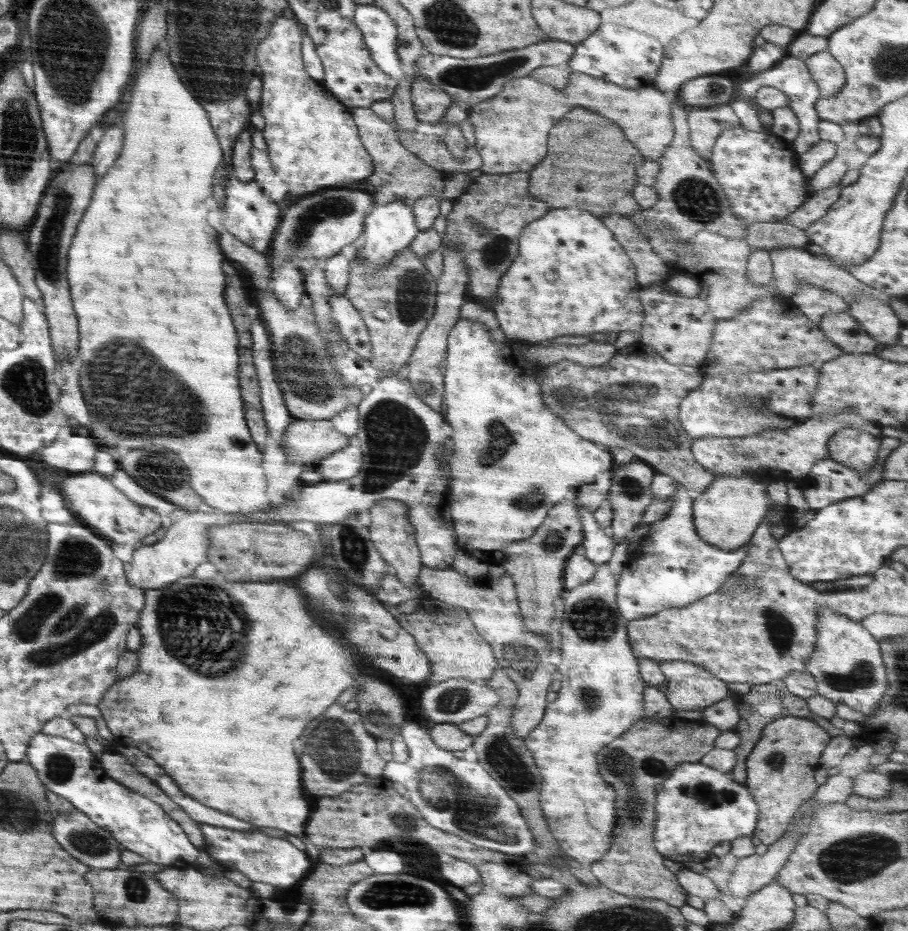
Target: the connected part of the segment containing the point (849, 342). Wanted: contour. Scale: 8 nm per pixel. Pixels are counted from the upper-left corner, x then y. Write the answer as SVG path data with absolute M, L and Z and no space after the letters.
M848 312L824 314L818 322L818 328L834 346L842 348L846 354L870 355L878 346L878 342L870 338L862 324Z

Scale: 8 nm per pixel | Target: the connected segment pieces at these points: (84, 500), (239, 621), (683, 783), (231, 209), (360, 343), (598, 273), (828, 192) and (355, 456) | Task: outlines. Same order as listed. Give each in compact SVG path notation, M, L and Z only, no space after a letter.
M100 474L70 476L64 480L62 490L72 504L72 510L78 512L90 526L96 526L92 528L96 535L104 539L107 544L112 543L112 548L116 548L116 556L120 556L120 560L129 564L135 550L143 544L149 545L150 536L162 527L160 522L163 520L158 512L133 501L108 478Z
M192 575L170 584L168 588L146 590L145 606L142 608L142 614L136 626L142 636L142 647L135 652L138 656L136 672L125 678L116 679L116 683L108 687L108 691L104 693L104 699L98 703L97 707L106 721L105 729L116 734L116 741L124 742L126 746L134 746L142 750L144 754L148 752L148 756L180 786L180 790L192 796L194 800L198 800L200 804L210 806L218 812L230 814L234 818L240 818L244 822L250 822L254 826L284 830L302 840L306 837L305 826L306 820L309 820L310 810L308 810L308 800L300 784L300 764L298 764L296 752L292 750L294 742L300 738L306 724L314 720L316 716L320 716L328 706L332 706L340 694L352 685L353 680L361 673L360 664L356 660L358 652L354 652L350 644L334 638L330 632L326 632L322 624L314 620L314 616L304 606L300 590L296 590L294 586L296 584L291 578L256 580L254 584L252 581L232 581L232 584L226 584L226 582L216 582L216 579L198 582Z
M700 761L674 767L656 793L654 846L664 858L679 863L703 863L720 842L753 836L758 824L758 805L747 785L738 784L731 773L706 766Z
M230 176L224 187L227 192L224 206L222 208L216 206L216 208L226 231L241 240L246 246L254 248L256 252L268 253L281 218L278 205L262 193L256 178L252 178L250 182L244 184L236 177Z
M330 294L328 302L332 309L333 320L350 348L362 358L370 360L372 357L370 331L361 318L360 312L354 308L345 294Z
M579 207L570 208L554 208L550 209L542 218L530 222L528 226L519 236L518 256L512 260L512 264L508 266L506 274L500 278L498 284L498 294L496 298L492 299L491 306L493 307L496 320L498 320L500 328L508 341L517 341L531 344L538 344L544 340L551 340L556 336L564 335L578 335L578 336L591 336L596 332L632 332L641 336L642 322L644 322L644 307L640 302L639 295L643 287L638 284L636 276L636 268L632 264L627 252L618 244L612 230L608 230L602 224L601 217L590 214L588 210Z
M836 185L810 194L803 206L786 216L786 222L805 231L811 224L820 220L828 212L829 206L832 206L832 203L840 198L842 190L843 188Z
M346 445L339 452L330 454L318 462L318 468L326 480L348 480L358 474L363 462L363 453L358 446Z

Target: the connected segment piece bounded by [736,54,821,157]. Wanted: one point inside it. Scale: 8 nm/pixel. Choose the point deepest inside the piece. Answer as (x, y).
(790, 75)

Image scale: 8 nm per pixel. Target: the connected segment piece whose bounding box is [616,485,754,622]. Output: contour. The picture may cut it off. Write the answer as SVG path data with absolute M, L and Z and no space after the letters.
M682 485L673 494L672 507L663 520L649 526L648 541L640 543L636 555L626 559L616 585L616 602L622 618L627 621L654 616L666 608L686 606L709 596L724 584L730 572L735 572L753 543L751 539L738 550L720 550L706 543L696 531L692 502L695 494Z

